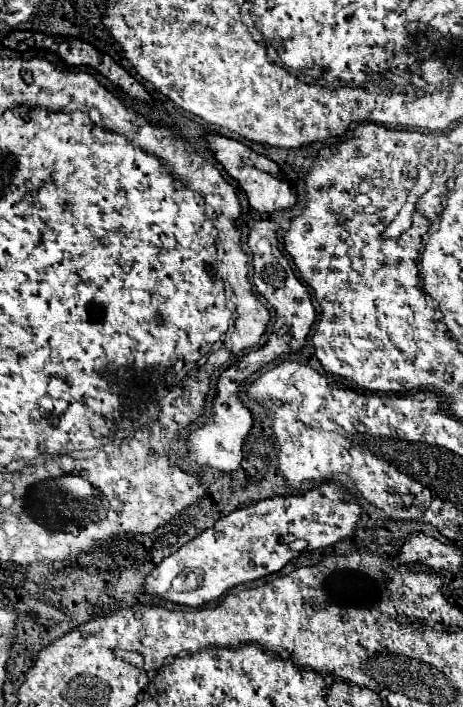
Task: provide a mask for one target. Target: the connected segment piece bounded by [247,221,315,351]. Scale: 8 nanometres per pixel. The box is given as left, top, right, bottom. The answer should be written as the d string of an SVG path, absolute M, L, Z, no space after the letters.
M257 221L253 225L253 229L249 231L247 237L247 245L253 253L253 285L257 287L257 291L269 301L269 305L273 305L277 319L275 319L275 329L279 327L287 327L289 331L289 341L293 341L293 349L297 351L299 347L303 347L305 337L311 331L311 325L315 323L315 309L311 305L311 295L305 289L305 285L295 277L289 259L279 251L279 241L277 241L277 225L273 221Z

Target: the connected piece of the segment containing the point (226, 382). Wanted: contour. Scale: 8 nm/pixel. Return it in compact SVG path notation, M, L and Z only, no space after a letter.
M223 372L217 383L218 393L213 400L213 417L201 425L199 429L187 435L187 455L183 457L185 463L197 463L201 467L211 467L223 473L233 473L239 469L243 457L243 441L251 431L253 419L249 409L239 398L239 385L229 377L230 372Z

